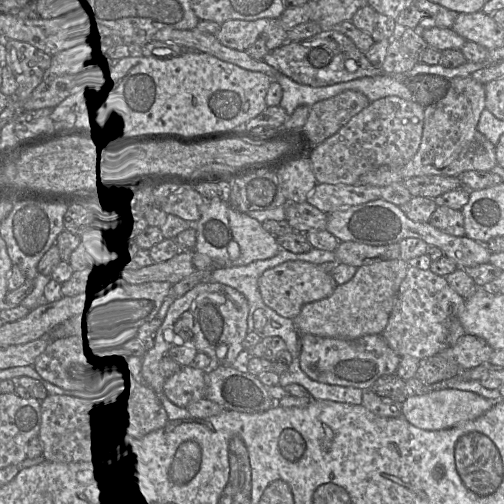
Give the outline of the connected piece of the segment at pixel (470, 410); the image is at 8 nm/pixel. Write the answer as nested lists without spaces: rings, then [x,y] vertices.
[[[442,389],[429,393],[408,396],[401,403],[401,417],[424,430],[443,430],[474,420],[492,408],[499,400],[483,398],[475,393],[458,389]]]

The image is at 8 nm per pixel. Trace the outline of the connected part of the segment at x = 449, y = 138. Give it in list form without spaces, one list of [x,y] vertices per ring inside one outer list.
[[[471,76],[451,79],[446,95],[437,103],[425,107],[422,141],[415,156],[400,168],[402,182],[417,176],[458,177],[466,171],[491,172],[497,165],[495,145],[478,131],[478,122],[484,109],[486,109],[485,85],[477,82]]]

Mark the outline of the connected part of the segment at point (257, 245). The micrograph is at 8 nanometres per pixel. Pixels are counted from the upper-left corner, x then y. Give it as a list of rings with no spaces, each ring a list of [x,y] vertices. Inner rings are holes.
[[[219,198],[206,200],[200,219],[192,226],[196,230],[195,251],[211,258],[215,268],[244,266],[269,259],[282,249],[277,238],[267,232],[262,223],[247,213],[233,209]]]

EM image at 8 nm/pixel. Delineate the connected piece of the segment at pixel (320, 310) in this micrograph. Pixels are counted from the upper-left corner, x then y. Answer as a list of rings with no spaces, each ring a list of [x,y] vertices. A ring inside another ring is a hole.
[[[402,259],[376,262],[357,268],[353,278],[337,285],[332,295],[305,305],[293,319],[300,335],[353,340],[366,335],[381,335],[391,314],[395,297],[409,269]]]

